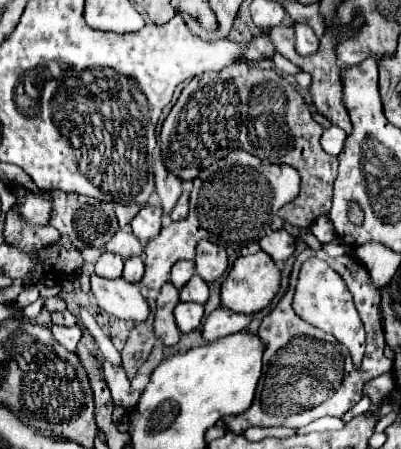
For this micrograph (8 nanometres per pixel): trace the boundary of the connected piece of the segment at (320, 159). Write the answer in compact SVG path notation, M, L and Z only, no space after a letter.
M233 63L233 67L217 71L217 75L205 73L193 77L181 91L171 113L163 121L159 155L165 167L181 181L193 181L201 169L237 149L263 161L291 165L301 175L301 191L297 199L281 207L277 215L293 227L307 229L319 215L329 213L333 181L337 179L337 157L321 149L321 133L321 125L313 121L291 77L281 77L275 69Z

